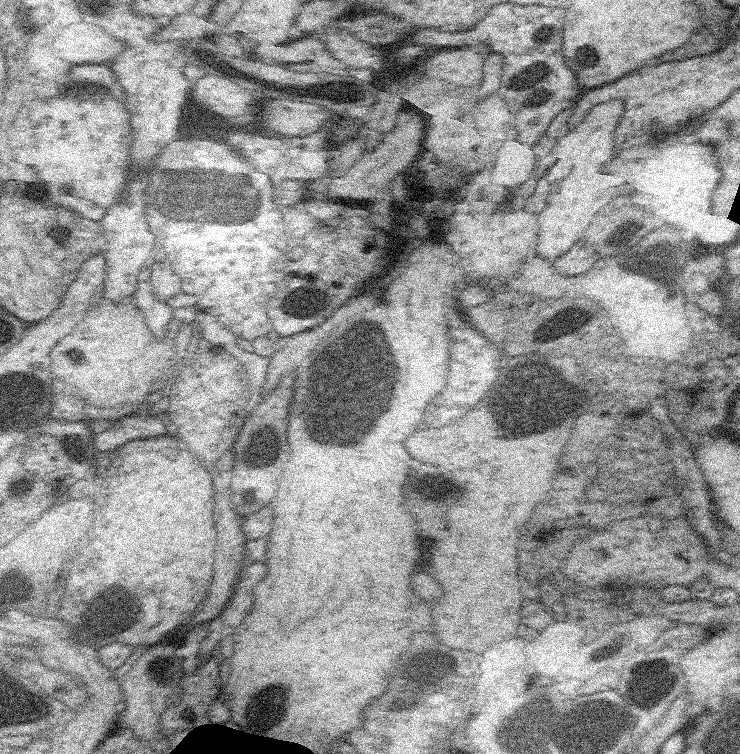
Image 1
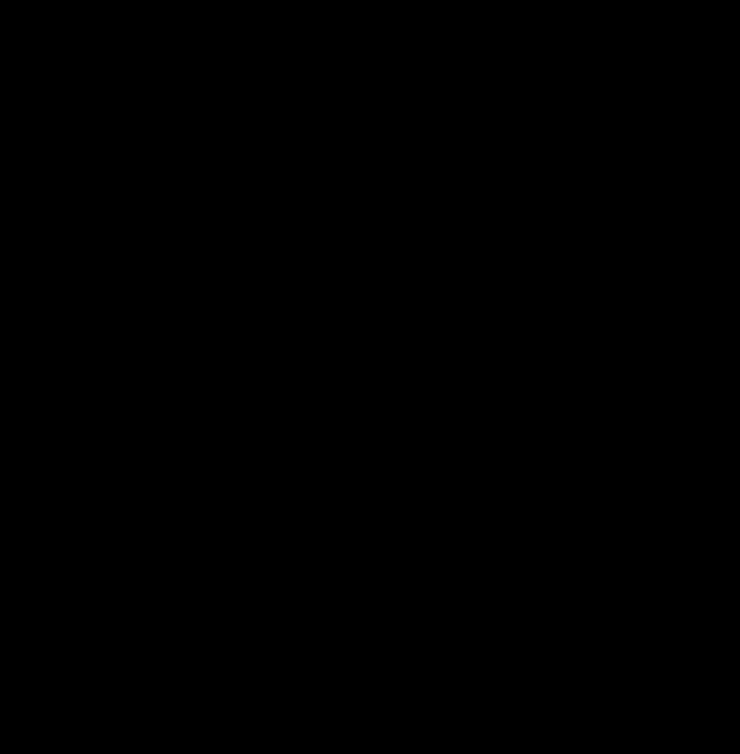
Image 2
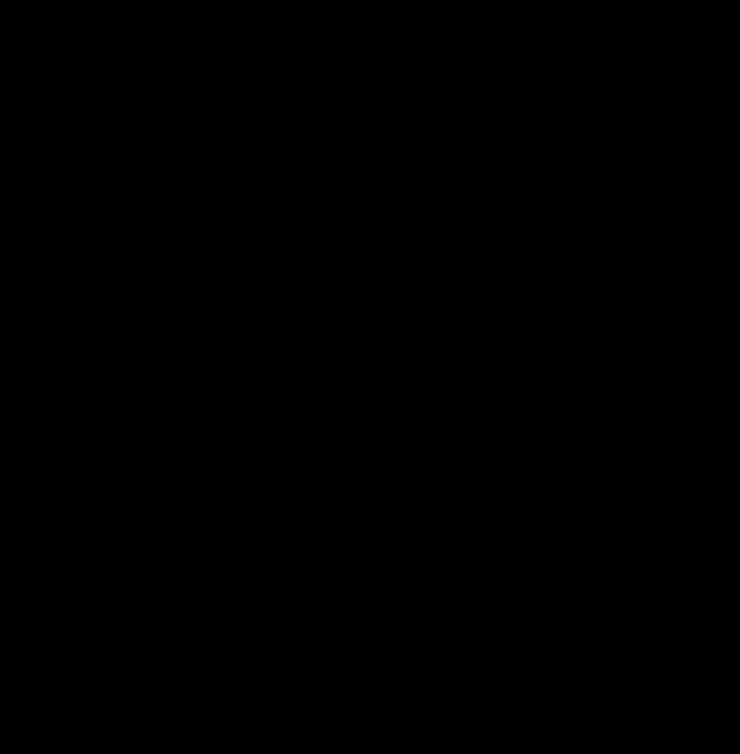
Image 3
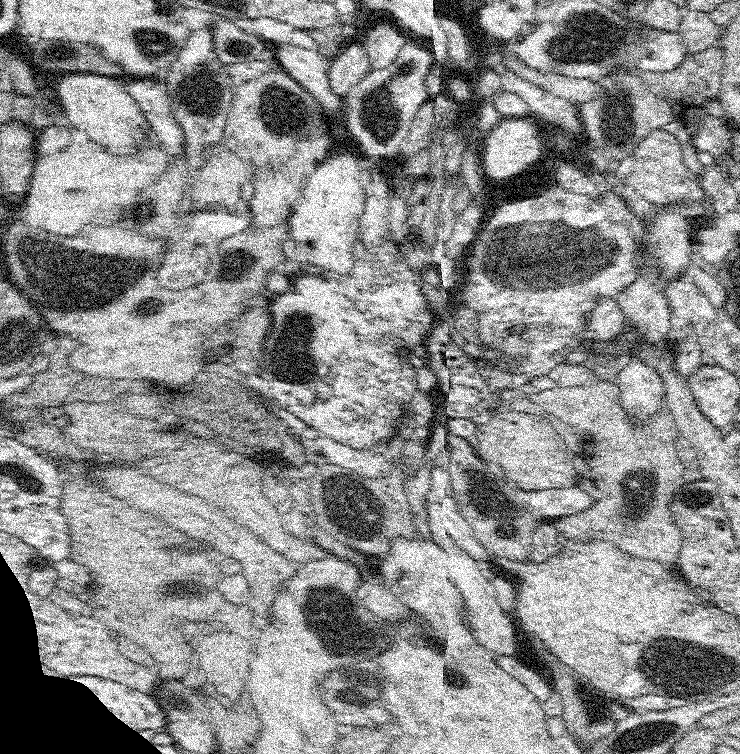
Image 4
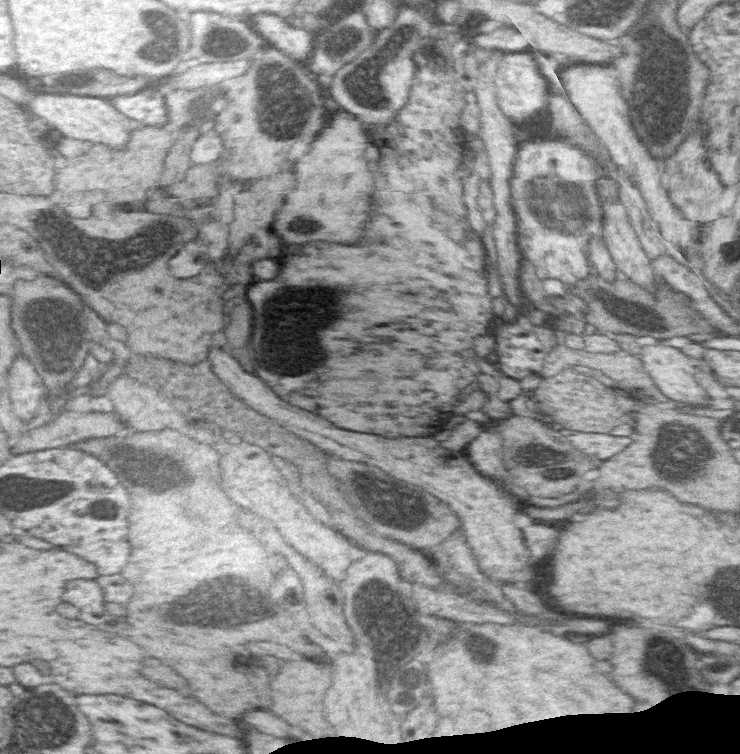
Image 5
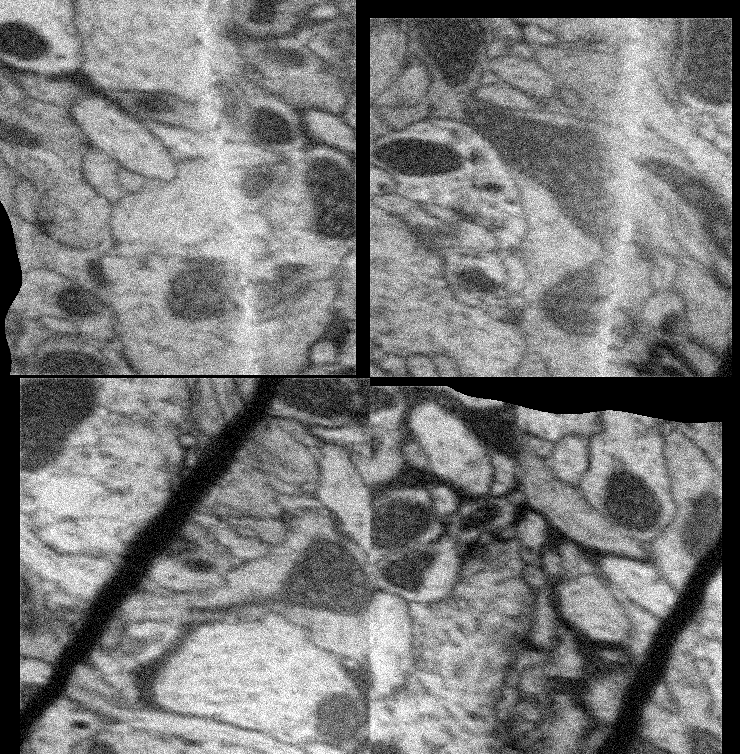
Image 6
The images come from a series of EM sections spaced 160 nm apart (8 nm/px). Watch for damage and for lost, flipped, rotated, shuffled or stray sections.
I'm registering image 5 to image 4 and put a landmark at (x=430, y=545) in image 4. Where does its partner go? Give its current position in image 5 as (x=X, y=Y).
(x=462, y=532)

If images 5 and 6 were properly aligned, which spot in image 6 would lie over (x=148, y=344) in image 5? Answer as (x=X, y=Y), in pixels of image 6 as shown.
(x=555, y=43)

